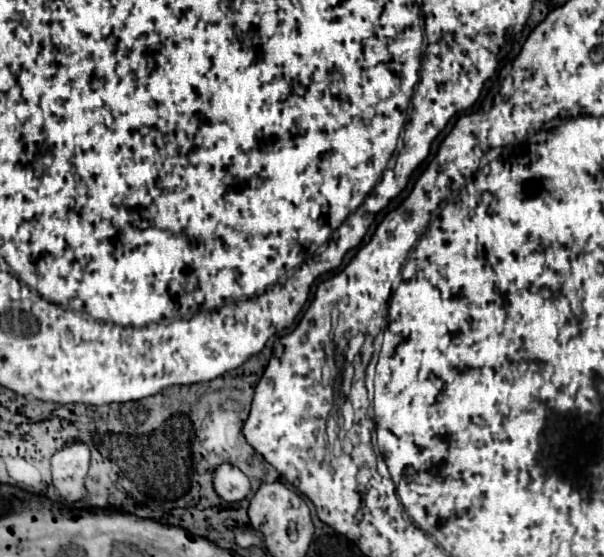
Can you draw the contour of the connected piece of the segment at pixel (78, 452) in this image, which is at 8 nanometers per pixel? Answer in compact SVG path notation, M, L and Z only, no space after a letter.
M78 439L68 441L50 459L54 487L66 501L78 501L84 495L84 479L90 465L90 445Z

